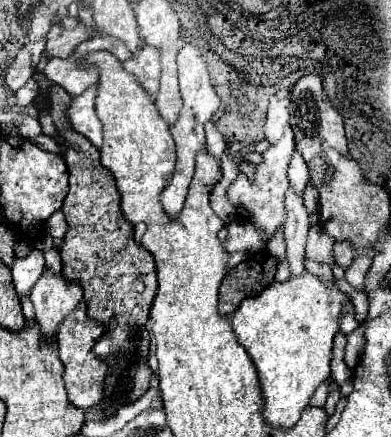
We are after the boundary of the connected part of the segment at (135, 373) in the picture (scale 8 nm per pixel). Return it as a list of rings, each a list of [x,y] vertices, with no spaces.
[[[33,74],[47,98],[49,112],[41,112],[39,122],[43,134],[57,138],[61,134],[69,148],[63,160],[69,170],[69,194],[63,200],[63,214],[67,220],[67,234],[59,248],[63,260],[63,274],[67,280],[77,278],[83,286],[85,300],[89,304],[89,316],[107,326],[107,334],[95,344],[95,354],[121,352],[115,374],[107,378],[107,396],[125,398],[127,402],[137,400],[145,390],[149,390],[151,370],[147,366],[151,334],[145,328],[149,310],[157,292],[157,274],[153,256],[133,240],[133,226],[125,220],[121,212],[121,196],[115,186],[113,174],[99,162],[99,150],[81,134],[69,128],[65,110],[71,104],[71,96],[51,84],[45,74]]]

